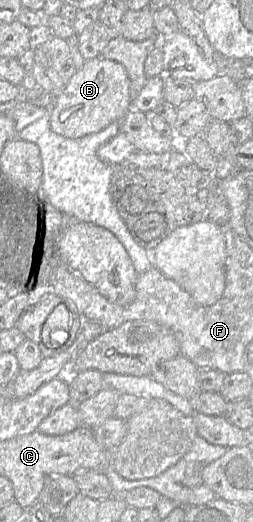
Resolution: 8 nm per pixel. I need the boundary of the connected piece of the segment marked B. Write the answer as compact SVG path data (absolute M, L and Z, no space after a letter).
M98 56L86 60L84 65L76 70L67 85L56 94L50 109L50 126L55 133L63 137L80 138L99 132L112 122L119 122L130 109L130 79L125 67L117 61Z

